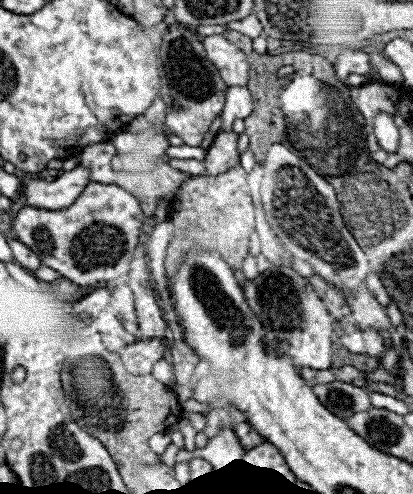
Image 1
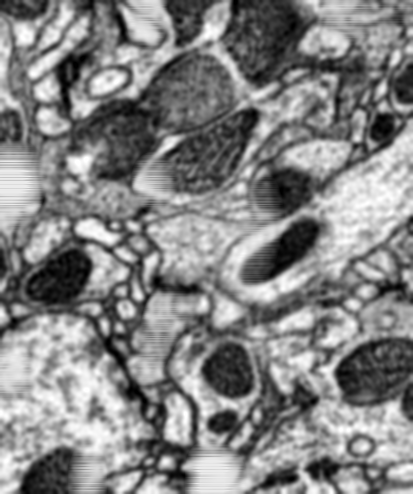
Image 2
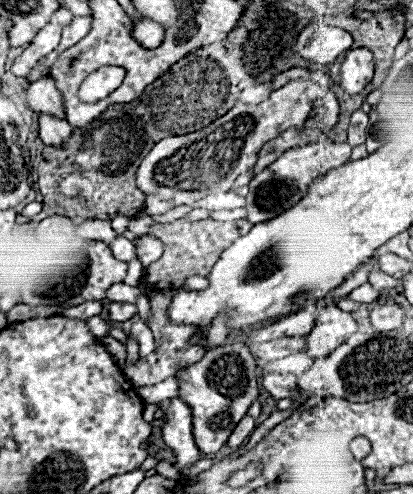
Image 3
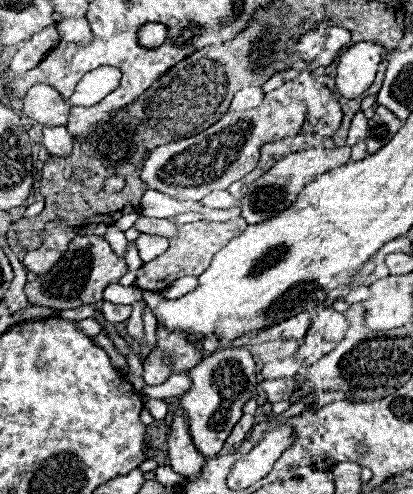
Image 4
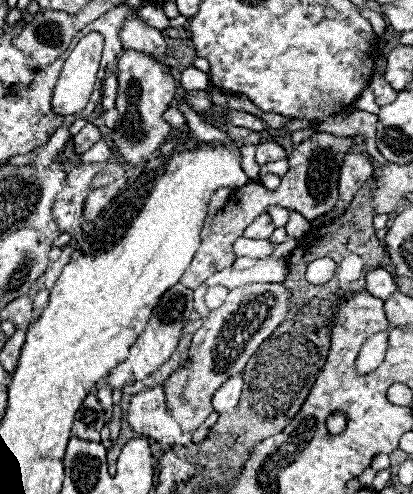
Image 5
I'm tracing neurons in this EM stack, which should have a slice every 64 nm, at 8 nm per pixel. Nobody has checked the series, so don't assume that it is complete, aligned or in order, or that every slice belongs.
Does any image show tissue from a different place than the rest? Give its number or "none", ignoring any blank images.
none

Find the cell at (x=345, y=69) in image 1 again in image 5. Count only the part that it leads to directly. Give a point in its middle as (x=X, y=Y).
(x=380, y=283)

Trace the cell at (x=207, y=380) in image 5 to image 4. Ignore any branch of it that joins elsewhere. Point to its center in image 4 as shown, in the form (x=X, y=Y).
(x=189, y=170)

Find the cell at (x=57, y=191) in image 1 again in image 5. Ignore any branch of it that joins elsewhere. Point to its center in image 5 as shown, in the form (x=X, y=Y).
(x=136, y=34)

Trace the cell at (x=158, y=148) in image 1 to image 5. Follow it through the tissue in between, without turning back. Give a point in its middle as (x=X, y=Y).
(x=271, y=151)

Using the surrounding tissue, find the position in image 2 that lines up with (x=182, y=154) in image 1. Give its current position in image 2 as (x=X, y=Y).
(x=140, y=283)

